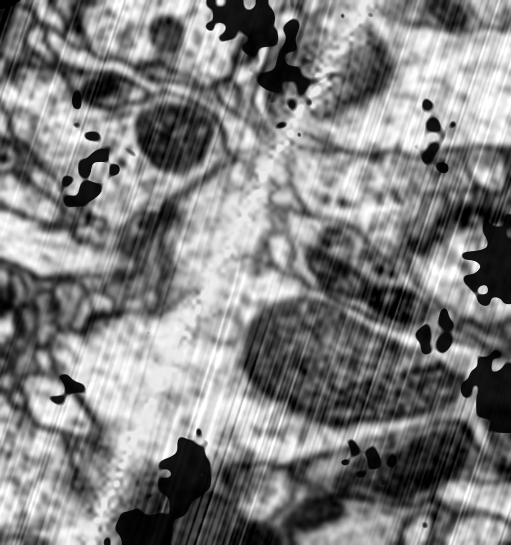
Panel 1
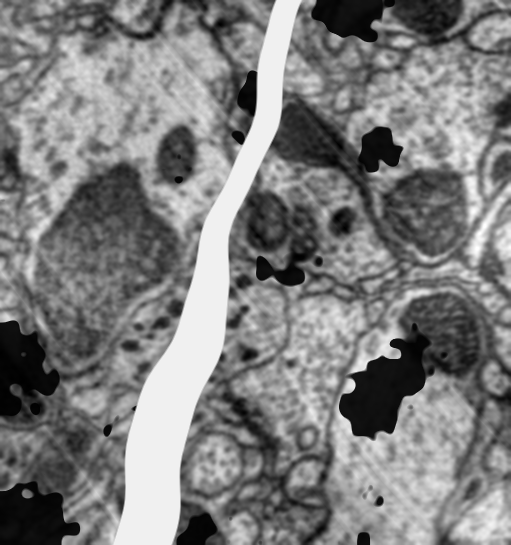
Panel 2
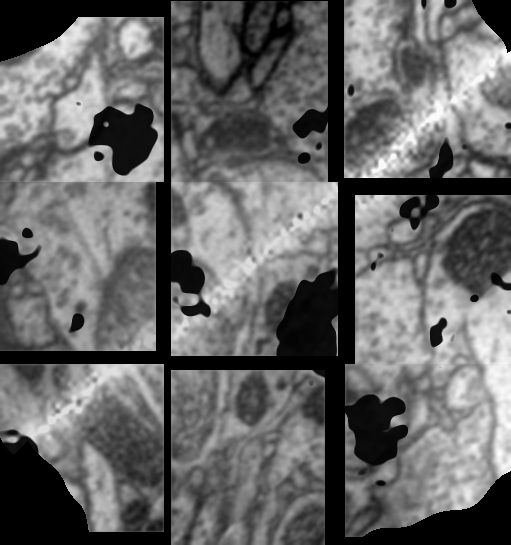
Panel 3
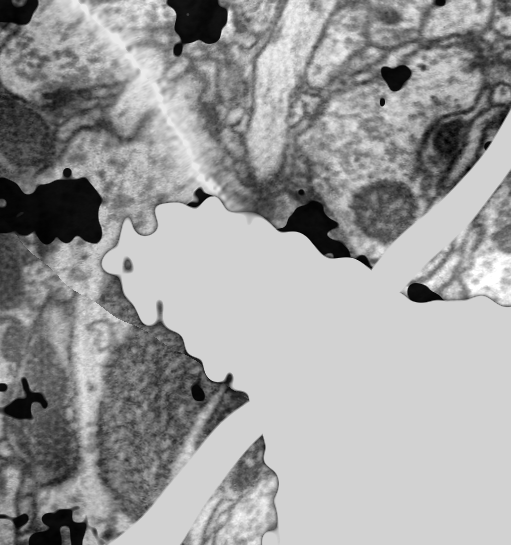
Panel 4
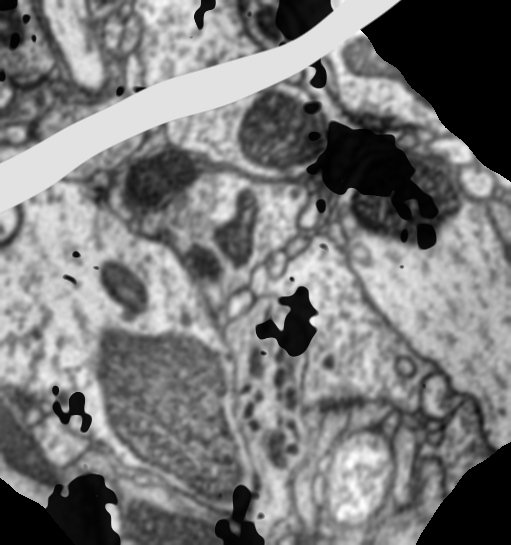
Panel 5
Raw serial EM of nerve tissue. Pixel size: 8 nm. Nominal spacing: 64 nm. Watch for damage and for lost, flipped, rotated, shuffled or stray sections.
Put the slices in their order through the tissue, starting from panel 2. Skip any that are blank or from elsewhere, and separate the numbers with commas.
2, 5, 3, 1, 4

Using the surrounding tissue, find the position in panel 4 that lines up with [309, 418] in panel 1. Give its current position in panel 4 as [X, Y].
[111, 337]

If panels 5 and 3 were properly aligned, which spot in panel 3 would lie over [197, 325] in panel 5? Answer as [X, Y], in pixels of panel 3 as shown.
[222, 265]

